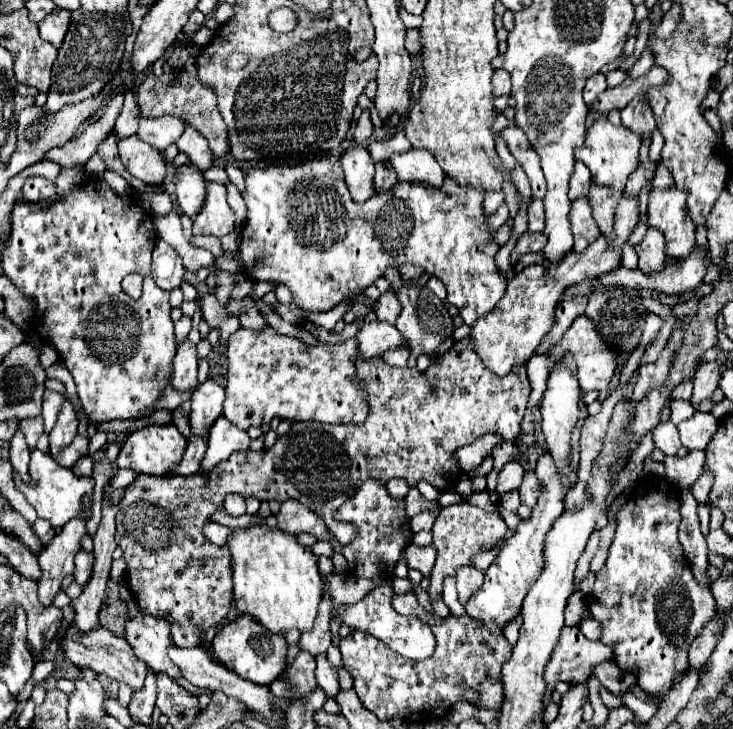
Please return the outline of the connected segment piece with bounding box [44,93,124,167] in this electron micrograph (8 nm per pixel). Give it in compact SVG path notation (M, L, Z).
M114 93L112 99L104 107L104 115L96 123L90 123L78 137L74 137L64 147L58 147L58 149L48 151L44 155L44 159L46 161L52 161L52 163L58 163L60 167L86 165L88 157L96 151L98 143L104 141L112 133L114 121L120 115L122 103L124 103L124 93Z

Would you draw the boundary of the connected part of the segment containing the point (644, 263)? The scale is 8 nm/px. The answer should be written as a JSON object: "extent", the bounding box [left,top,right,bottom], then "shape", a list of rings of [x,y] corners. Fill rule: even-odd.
{"extent":[636,227,666,273],"shape":[[[650,227],[644,235],[644,239],[636,245],[636,253],[640,257],[640,263],[638,267],[646,273],[652,273],[652,271],[660,271],[664,267],[664,261],[666,261],[666,255],[664,255],[664,235]]]}

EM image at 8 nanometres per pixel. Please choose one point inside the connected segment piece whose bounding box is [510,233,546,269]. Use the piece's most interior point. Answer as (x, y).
(527, 243)

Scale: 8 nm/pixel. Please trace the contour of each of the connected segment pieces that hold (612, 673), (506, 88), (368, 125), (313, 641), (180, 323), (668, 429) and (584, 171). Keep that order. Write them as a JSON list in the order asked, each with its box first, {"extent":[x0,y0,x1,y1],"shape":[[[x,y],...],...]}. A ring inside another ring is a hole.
[{"extent":[594,661,638,697],"shape":[[[606,661],[606,663],[600,663],[596,669],[594,669],[594,675],[598,675],[600,683],[604,689],[608,689],[612,695],[616,697],[624,697],[628,691],[632,691],[634,685],[638,685],[638,679],[634,675],[634,671],[626,671],[626,669],[620,669],[618,665],[614,665],[614,661]]]},{"extent":[492,69,510,97],"shape":[[[502,69],[494,71],[492,89],[494,89],[494,97],[510,95],[510,73],[508,73],[508,71],[502,71]]]},{"extent":[352,110,373,143],"shape":[[[364,110],[356,122],[356,128],[352,136],[353,140],[362,143],[368,140],[373,133],[373,124],[368,110]]]},{"extent":[300,621,330,655],"shape":[[[314,621],[312,631],[302,631],[300,637],[300,647],[304,651],[310,651],[312,655],[318,653],[326,653],[326,649],[330,647],[330,621]]]},{"extent":[174,315,192,347],"shape":[[[182,315],[182,319],[178,319],[178,321],[174,323],[174,331],[176,331],[176,347],[180,347],[180,345],[184,343],[184,339],[186,339],[188,333],[190,333],[190,329],[192,329],[192,319],[186,317],[186,315]]]},{"extent":[652,423,682,455],"shape":[[[660,423],[652,431],[652,439],[654,439],[654,447],[660,449],[664,455],[676,455],[678,449],[682,447],[678,439],[678,429],[674,423]]]},{"extent":[570,161,592,201],"shape":[[[576,161],[574,175],[570,179],[570,201],[576,201],[576,199],[584,197],[588,187],[590,187],[590,181],[592,181],[592,175],[590,175],[588,167],[584,167],[580,161]]]}]

